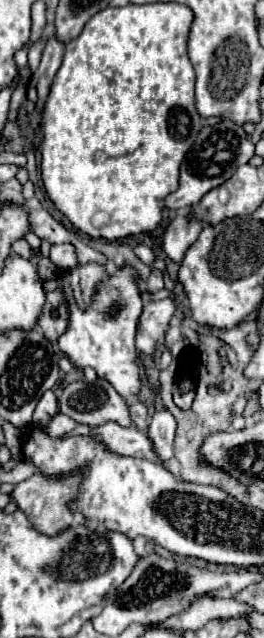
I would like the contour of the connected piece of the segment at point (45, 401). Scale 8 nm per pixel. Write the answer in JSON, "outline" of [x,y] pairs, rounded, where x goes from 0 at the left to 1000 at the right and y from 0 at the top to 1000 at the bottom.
{"outline":[[[182,611],[182,614],[152,624],[152,630],[144,630],[136,643],[129,643],[129,665],[136,665],[136,668],[167,668],[167,665],[182,665],[212,649],[220,649],[220,627],[212,627],[212,618],[205,618],[197,611]]]}

